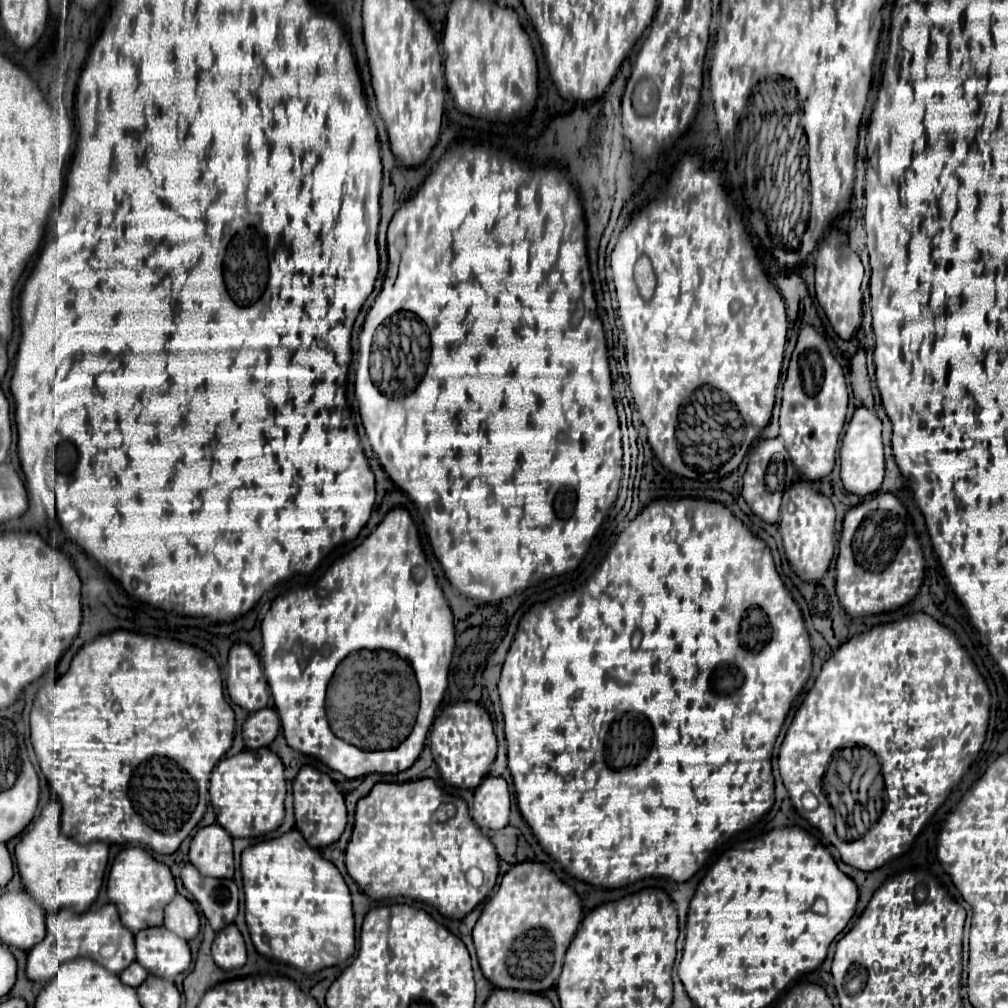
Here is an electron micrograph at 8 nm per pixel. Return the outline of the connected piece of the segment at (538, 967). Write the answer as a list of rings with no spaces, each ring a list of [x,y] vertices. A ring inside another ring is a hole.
[[[539,862],[515,864],[501,880],[499,890],[485,902],[483,912],[473,928],[473,944],[477,950],[479,966],[485,978],[505,990],[521,992],[545,992],[549,990],[561,974],[565,952],[581,922],[581,900],[577,892],[563,884],[553,870]]]

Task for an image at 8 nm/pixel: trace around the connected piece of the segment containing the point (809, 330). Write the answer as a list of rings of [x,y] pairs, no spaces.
[[[803,326],[783,384],[779,436],[787,444],[785,448],[797,472],[809,482],[817,482],[831,474],[835,466],[839,436],[847,420],[847,406],[849,394],[843,368],[833,358],[825,338],[817,334],[813,326]]]

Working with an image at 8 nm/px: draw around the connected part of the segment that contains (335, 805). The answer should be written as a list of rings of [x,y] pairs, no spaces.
[[[303,766],[293,782],[293,804],[295,804],[295,820],[297,820],[295,828],[305,836],[311,848],[331,846],[345,832],[347,826],[345,796],[339,792],[337,784],[327,774],[311,766]]]

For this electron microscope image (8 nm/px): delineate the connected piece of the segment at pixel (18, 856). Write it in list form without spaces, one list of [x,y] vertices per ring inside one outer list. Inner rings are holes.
[[[59,802],[47,804],[41,816],[31,822],[15,848],[15,860],[21,874],[21,882],[29,896],[41,904],[45,912],[57,912],[61,908],[73,908],[73,912],[85,912],[97,898],[107,868],[109,848],[105,842],[77,844],[61,834],[61,806]]]

